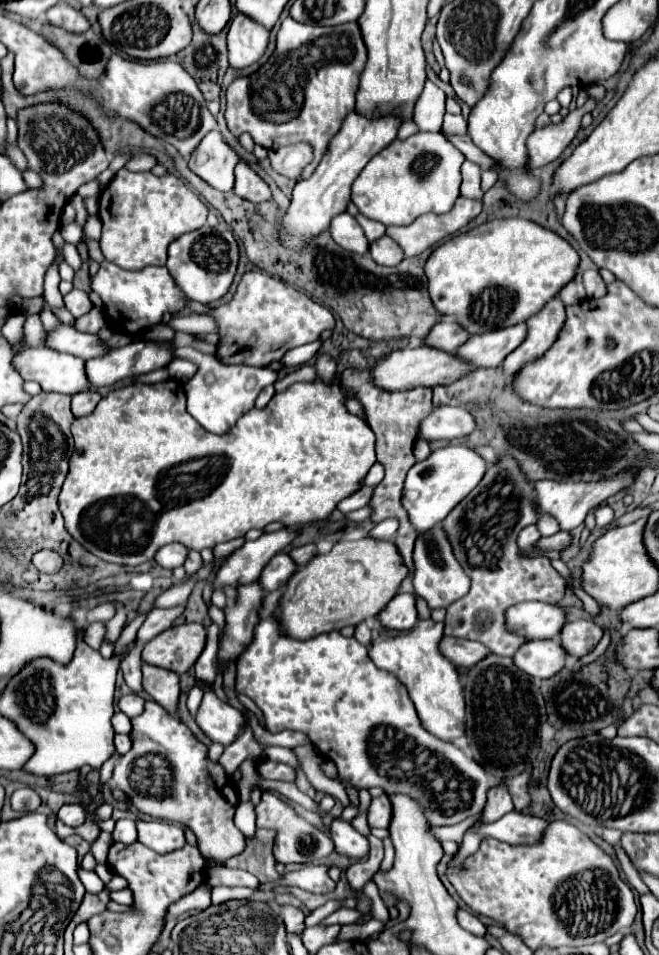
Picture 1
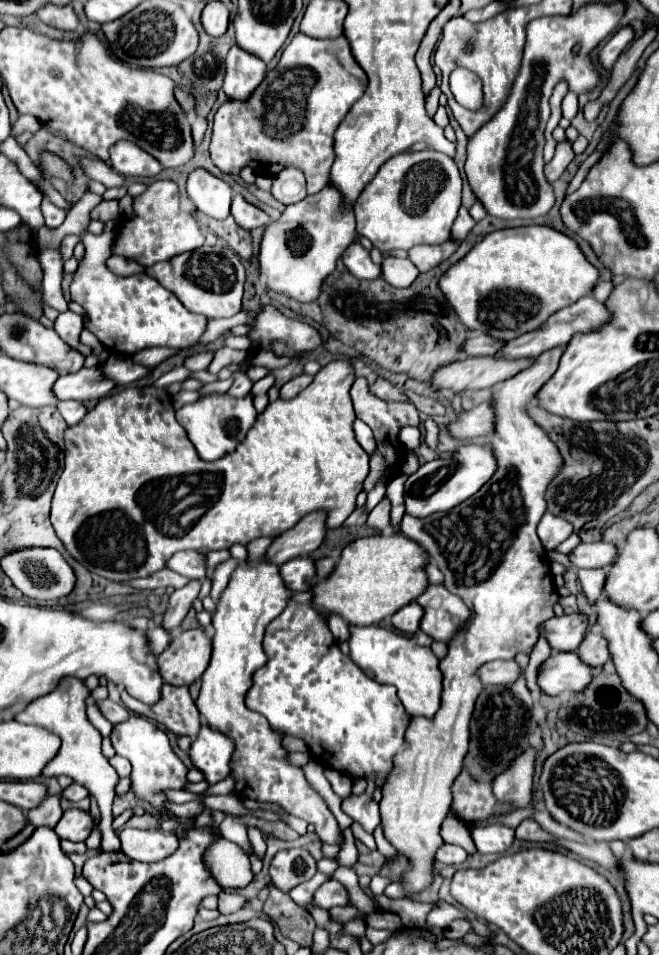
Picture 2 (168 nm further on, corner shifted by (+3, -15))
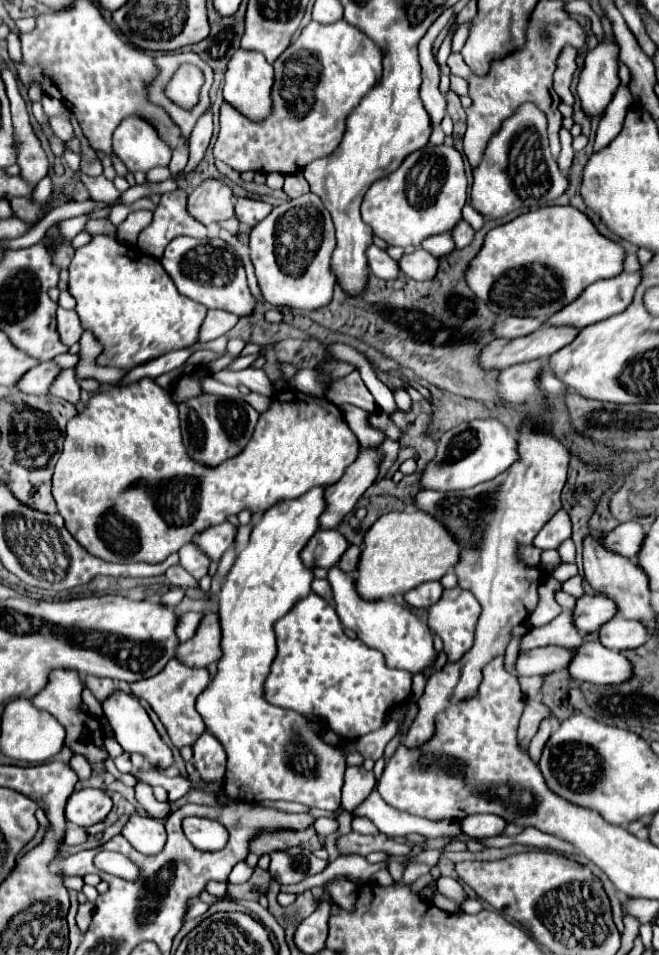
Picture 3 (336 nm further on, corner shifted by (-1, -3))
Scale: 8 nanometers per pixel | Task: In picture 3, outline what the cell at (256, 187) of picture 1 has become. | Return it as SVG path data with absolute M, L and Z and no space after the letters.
M237 198L235 202L235 216L241 224L255 226L261 222L269 212L273 210L271 204L261 202L261 200L251 200L251 198Z

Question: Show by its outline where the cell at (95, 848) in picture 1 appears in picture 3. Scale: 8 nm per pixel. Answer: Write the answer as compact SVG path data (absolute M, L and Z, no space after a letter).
M69 824L67 830L65 830L65 836L63 836L63 844L69 844L69 846L77 846L77 844L83 844L87 840L87 832L75 824Z

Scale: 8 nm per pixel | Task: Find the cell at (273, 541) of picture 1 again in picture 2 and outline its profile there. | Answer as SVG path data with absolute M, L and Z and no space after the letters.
M311 512L299 524L295 524L295 528L279 534L271 542L269 550L265 552L265 560L281 566L291 558L307 556L309 552L319 548L325 538L325 530L327 526L323 512Z

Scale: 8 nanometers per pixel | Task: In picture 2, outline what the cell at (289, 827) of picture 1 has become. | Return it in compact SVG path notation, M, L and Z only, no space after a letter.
M305 848L281 850L275 854L269 866L273 886L277 886L283 892L289 892L293 886L313 878L315 872L315 858Z

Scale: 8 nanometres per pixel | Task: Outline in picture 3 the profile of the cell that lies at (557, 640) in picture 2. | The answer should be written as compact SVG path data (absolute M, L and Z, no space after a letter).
M603 594L581 596L573 610L575 626L581 630L581 634L597 632L603 624L607 624L611 618L615 618L615 614L617 614L615 600L611 600L609 596L603 596Z

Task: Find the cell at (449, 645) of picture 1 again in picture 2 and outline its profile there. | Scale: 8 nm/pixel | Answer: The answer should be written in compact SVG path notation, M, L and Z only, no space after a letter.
M493 660L487 662L479 668L479 680L483 682L483 686L495 684L495 686L505 686L515 682L519 676L519 666L515 660Z

